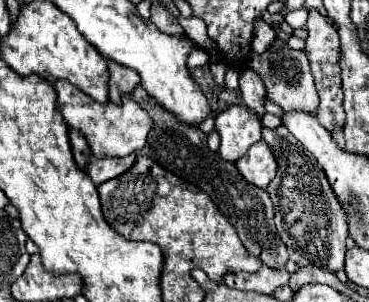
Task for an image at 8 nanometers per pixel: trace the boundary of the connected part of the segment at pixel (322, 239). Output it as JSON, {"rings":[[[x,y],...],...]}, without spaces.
{"rings":[[[283,125],[277,129],[263,129],[263,139],[271,147],[277,159],[277,175],[269,183],[267,193],[271,195],[273,207],[275,207],[275,229],[281,241],[289,249],[299,249],[303,259],[311,265],[325,267],[327,271],[341,271],[345,263],[345,241],[349,237],[347,233],[347,215],[333,193],[327,175],[323,173],[321,165],[313,155],[309,155],[289,131],[285,131]]]}

